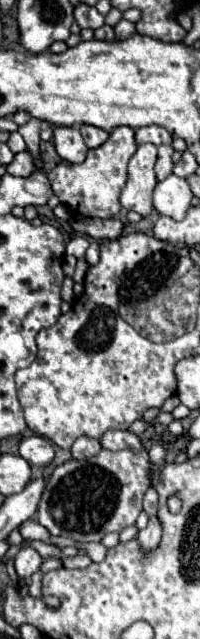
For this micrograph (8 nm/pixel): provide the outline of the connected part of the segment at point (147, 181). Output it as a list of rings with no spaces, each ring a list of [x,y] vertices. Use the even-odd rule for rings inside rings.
[[[141,144],[129,160],[129,180],[121,192],[121,206],[127,210],[135,210],[141,216],[149,216],[153,212],[151,192],[157,184],[153,172],[155,160],[157,160],[155,144]]]

